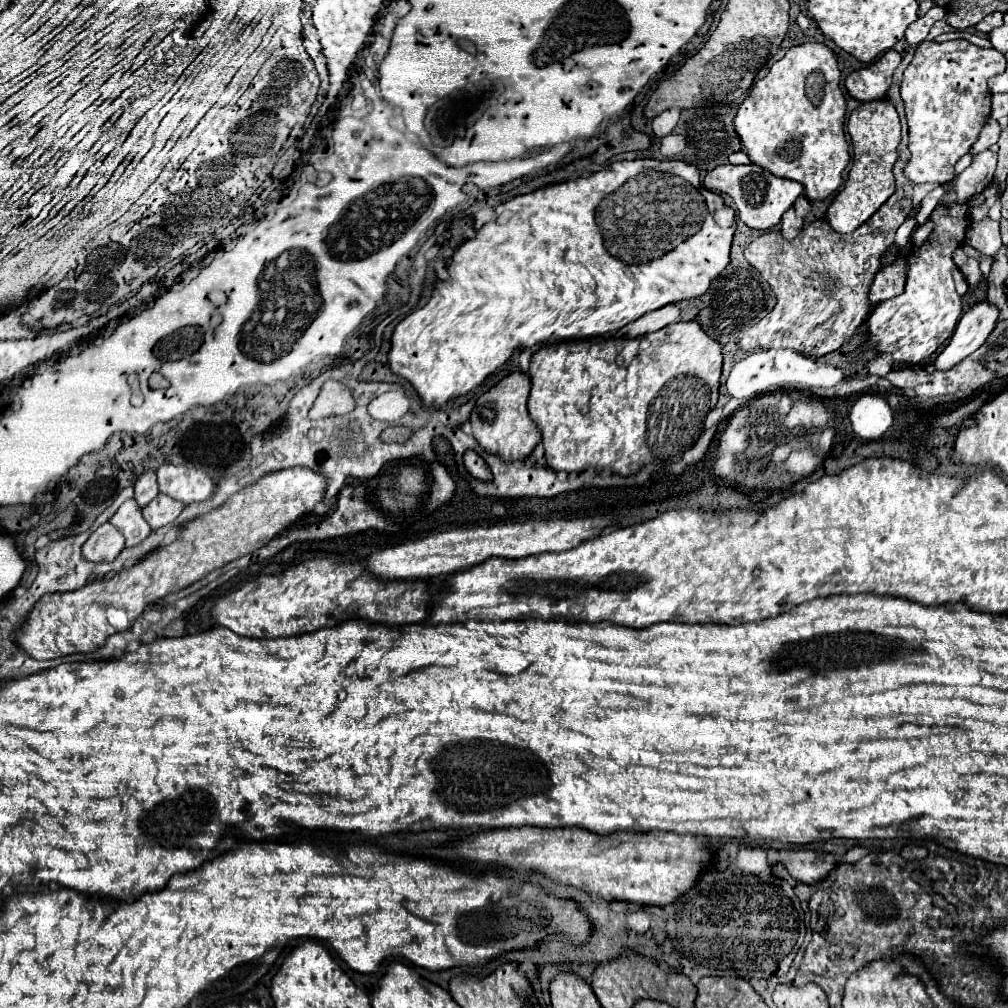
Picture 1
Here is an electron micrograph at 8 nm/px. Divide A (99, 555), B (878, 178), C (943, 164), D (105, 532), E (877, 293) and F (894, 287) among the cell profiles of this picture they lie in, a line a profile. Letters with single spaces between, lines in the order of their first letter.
A D
B
C
E F

